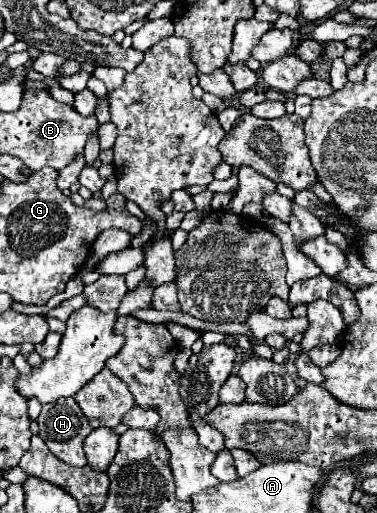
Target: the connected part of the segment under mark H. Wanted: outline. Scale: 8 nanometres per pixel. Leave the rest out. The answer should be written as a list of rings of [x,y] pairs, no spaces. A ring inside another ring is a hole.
[[[73,396],[61,398],[53,404],[45,404],[37,418],[39,436],[45,440],[49,450],[71,466],[85,466],[83,440],[93,430],[85,420],[77,400]]]

